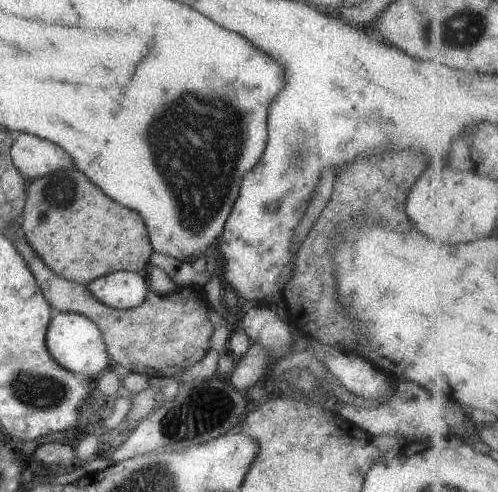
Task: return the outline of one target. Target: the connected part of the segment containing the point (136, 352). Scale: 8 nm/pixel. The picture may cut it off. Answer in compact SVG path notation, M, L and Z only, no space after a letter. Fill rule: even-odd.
M19 218L16 219L16 222L13 222L11 226L9 226L9 230L5 230L5 232L1 232L7 239L11 240L12 244L16 247L16 250L18 251L18 254L25 254L25 263L27 266L27 269L31 272L32 278L35 280L35 283L37 284L37 287L41 290L42 296L45 298L45 301L48 302L51 310L53 310L54 313L74 313L77 315L82 315L84 318L87 318L88 320L91 320L97 328L99 328L99 331L101 332L105 347L106 347L106 354L109 357L109 361L114 363L115 365L120 365L123 368L127 369L129 373L138 373L143 375L145 378L149 379L150 377L173 377L177 371L182 371L185 367L191 366L191 363L197 362L201 356L203 356L203 353L208 349L208 338L211 334L211 331L213 330L212 322L207 318L206 313L206 304L207 300L204 298L204 292L203 292L203 286L199 286L196 284L193 285L183 285L182 287L176 288L176 290L173 293L170 293L169 295L166 295L165 297L159 297L158 295L155 295L153 292L149 291L146 295L146 298L143 303L140 304L139 307L135 307L133 309L115 309L106 305L103 305L101 302L98 302L89 292L85 285L79 285L77 282L67 282L67 280L63 280L63 278L59 278L59 276L55 276L43 262L34 254L34 252L31 252L31 248L29 248L29 244L26 242L25 239L19 239L15 232L15 228L17 228L17 223L19 223Z

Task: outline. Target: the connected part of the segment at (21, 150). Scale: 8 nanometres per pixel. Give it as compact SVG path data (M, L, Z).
M31 134L17 135L10 147L15 169L28 181L71 166L71 158L55 144Z

